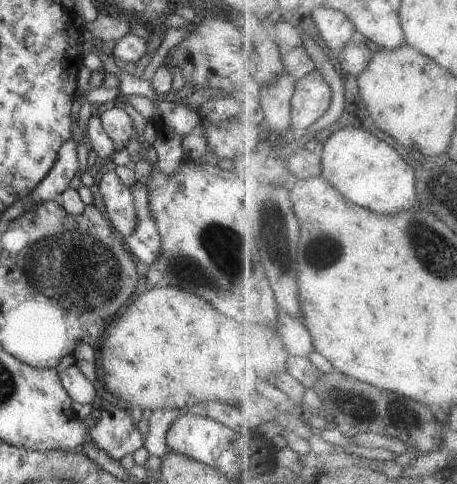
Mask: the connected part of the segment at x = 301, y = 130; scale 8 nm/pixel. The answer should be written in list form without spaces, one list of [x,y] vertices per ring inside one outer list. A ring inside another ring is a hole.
[[[314,70],[297,82],[293,98],[293,129],[300,135],[307,135],[307,128],[318,122],[334,100],[334,88],[324,74]]]

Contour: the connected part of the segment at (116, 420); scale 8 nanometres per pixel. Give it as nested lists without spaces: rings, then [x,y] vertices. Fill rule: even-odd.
[[[108,406],[102,410],[101,417],[90,432],[98,448],[117,461],[142,445],[140,431],[134,425],[129,409],[124,411],[116,406]]]

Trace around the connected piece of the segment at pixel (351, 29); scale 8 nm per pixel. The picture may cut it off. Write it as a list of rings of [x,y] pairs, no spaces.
[[[316,5],[312,14],[328,46],[336,54],[350,41],[360,39],[355,22],[345,12]]]

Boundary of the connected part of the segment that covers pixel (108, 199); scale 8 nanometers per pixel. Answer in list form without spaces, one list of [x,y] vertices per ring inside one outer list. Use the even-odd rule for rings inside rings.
[[[112,168],[104,170],[97,181],[111,227],[122,236],[129,235],[137,225],[137,215],[129,187],[122,183]]]

